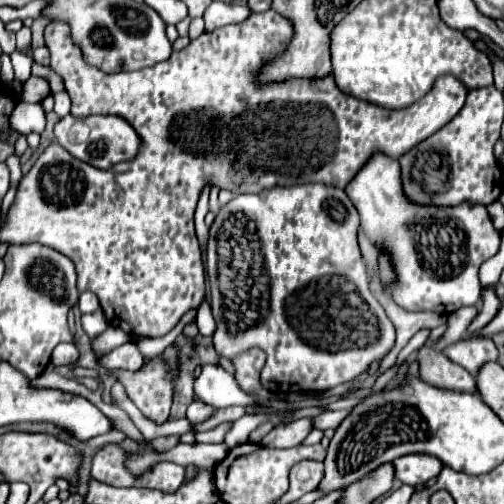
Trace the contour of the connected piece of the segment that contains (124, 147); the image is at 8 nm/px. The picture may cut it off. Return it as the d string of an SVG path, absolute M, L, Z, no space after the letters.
M65 115L55 123L55 139L59 145L63 145L73 157L99 167L99 169L109 169L121 161L129 161L135 157L139 149L139 135L131 125L119 117L119 115L89 115L89 117L73 117Z

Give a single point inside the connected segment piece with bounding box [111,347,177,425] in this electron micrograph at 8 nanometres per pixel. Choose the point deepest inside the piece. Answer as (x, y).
(150, 389)

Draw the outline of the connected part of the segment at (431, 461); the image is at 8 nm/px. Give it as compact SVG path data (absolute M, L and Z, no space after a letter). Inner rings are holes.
M407 455L407 457L399 457L393 461L393 469L395 469L395 477L401 483L407 485L423 485L427 481L431 481L433 477L439 475L439 469L443 467L443 463L437 457L431 455Z

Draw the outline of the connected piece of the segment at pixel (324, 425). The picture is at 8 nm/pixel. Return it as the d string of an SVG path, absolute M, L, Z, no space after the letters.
M325 411L313 417L311 423L313 423L313 429L333 429L335 425L339 425L339 421L343 421L345 415L347 411Z

